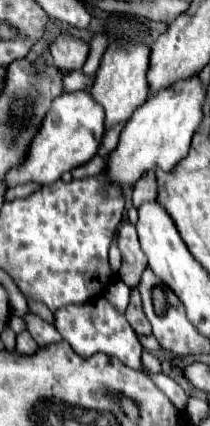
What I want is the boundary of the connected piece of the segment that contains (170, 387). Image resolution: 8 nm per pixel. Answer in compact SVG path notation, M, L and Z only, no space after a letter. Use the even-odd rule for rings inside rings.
M163 373L150 374L150 378L179 410L185 408L188 395L175 380Z

